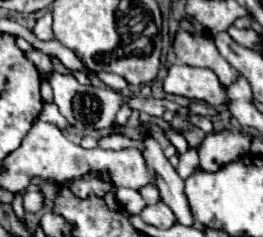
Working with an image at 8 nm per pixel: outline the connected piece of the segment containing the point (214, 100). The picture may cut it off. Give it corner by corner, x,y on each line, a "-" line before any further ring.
171,65
165,77
165,93
199,99
209,105
227,105
229,97
221,81
211,69
197,69
189,65

